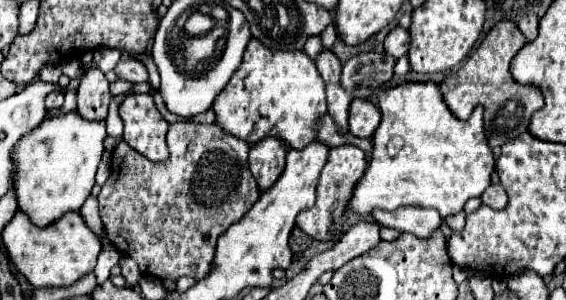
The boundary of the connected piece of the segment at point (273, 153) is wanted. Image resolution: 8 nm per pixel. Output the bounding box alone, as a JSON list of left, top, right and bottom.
[249,136,287,190]

